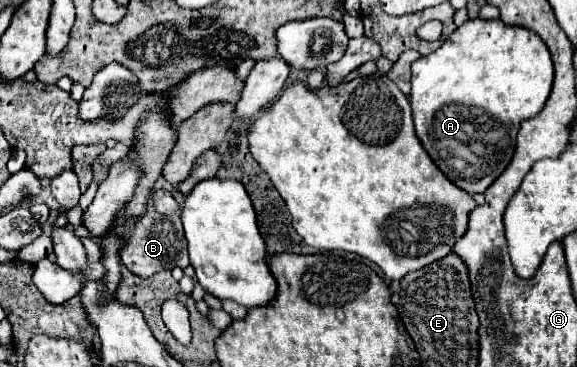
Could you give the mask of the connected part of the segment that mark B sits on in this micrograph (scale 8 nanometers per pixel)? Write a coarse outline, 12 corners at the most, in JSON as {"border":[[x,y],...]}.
{"border":[[180,211],[148,213],[130,231],[122,263],[146,279],[188,267]]}

